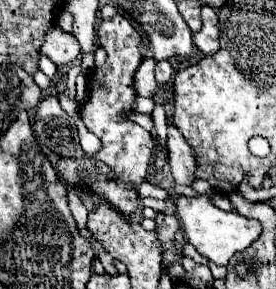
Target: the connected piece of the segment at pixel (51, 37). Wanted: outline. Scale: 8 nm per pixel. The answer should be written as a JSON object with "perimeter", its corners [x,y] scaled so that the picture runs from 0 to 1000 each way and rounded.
{"perimeter":[[[185,93],[163,121],[149,183],[163,183],[199,225],[243,225],[279,204],[293,163],[279,163],[279,135],[264,135],[257,114],[228,107],[221,93]]]}

